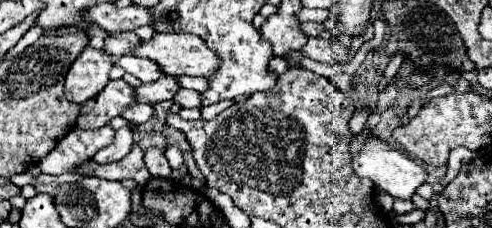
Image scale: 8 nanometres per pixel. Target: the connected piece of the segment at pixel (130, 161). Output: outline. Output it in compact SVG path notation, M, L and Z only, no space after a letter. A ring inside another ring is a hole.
M137 142L133 143L133 149L127 157L123 157L121 161L115 163L107 163L107 165L99 165L95 161L85 161L83 165L75 167L75 173L81 173L85 177L99 177L99 179L109 179L109 181L121 181L121 179L133 179L135 183L139 183L143 187L143 183L147 183L147 179L151 177L149 171L145 169L143 163L143 149L139 147Z

